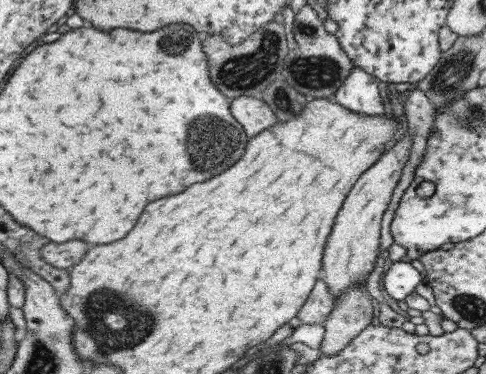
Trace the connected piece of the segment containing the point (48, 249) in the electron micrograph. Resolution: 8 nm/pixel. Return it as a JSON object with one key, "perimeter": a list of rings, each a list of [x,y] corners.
{"perimeter":[[[74,240],[62,244],[50,242],[42,247],[41,255],[52,266],[68,270],[78,264],[90,248],[91,246],[86,244],[86,242],[82,242],[82,240]]]}

